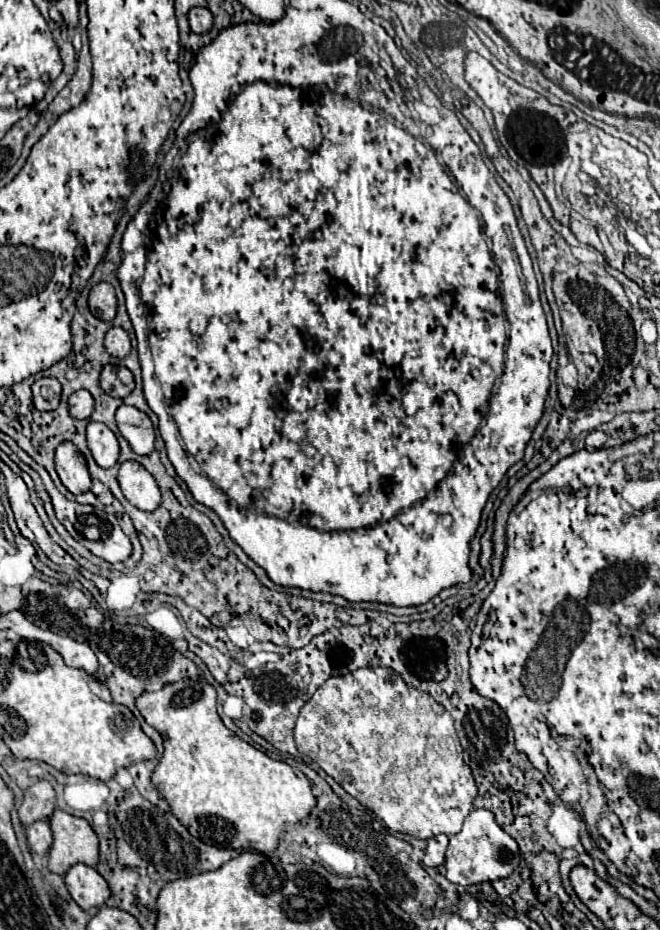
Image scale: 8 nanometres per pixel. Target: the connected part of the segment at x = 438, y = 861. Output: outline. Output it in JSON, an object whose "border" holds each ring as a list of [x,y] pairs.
{"border":[[[437,834],[435,838],[427,840],[423,864],[425,866],[441,866],[445,862],[445,848],[447,848],[447,836]]]}

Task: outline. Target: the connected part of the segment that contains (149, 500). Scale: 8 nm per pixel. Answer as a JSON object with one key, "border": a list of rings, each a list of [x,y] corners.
{"border":[[[131,460],[123,462],[119,466],[117,480],[119,480],[121,492],[129,500],[129,504],[133,504],[145,512],[151,512],[159,506],[159,502],[161,502],[159,486],[141,464],[131,462]]]}

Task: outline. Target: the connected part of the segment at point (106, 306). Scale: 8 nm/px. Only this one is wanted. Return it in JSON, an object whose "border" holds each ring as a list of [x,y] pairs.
{"border":[[[107,282],[95,284],[89,292],[89,308],[91,308],[91,314],[95,314],[95,318],[111,322],[117,312],[115,288]]]}

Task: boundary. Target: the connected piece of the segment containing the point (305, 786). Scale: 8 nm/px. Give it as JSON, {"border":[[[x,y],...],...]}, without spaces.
{"border":[[[181,680],[167,684],[157,692],[143,692],[137,702],[137,710],[149,726],[163,736],[163,758],[151,774],[151,782],[163,800],[169,804],[169,812],[189,830],[191,836],[215,848],[253,848],[269,854],[277,848],[285,822],[299,822],[309,816],[315,806],[315,796],[307,776],[299,768],[291,768],[285,762],[271,760],[231,730],[225,728],[217,714],[217,692],[207,682]]]}

